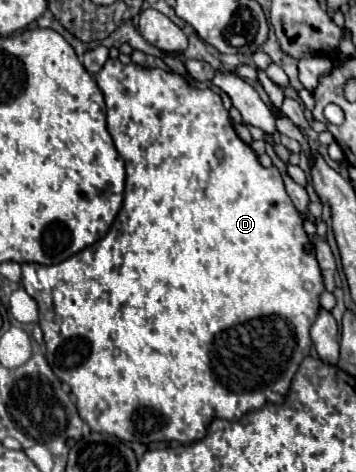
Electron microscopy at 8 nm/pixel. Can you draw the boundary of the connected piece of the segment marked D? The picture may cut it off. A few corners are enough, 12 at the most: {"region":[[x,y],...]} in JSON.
{"region":[[108,59],[110,231],[24,263],[80,419],[282,403],[324,291],[212,89]]}

